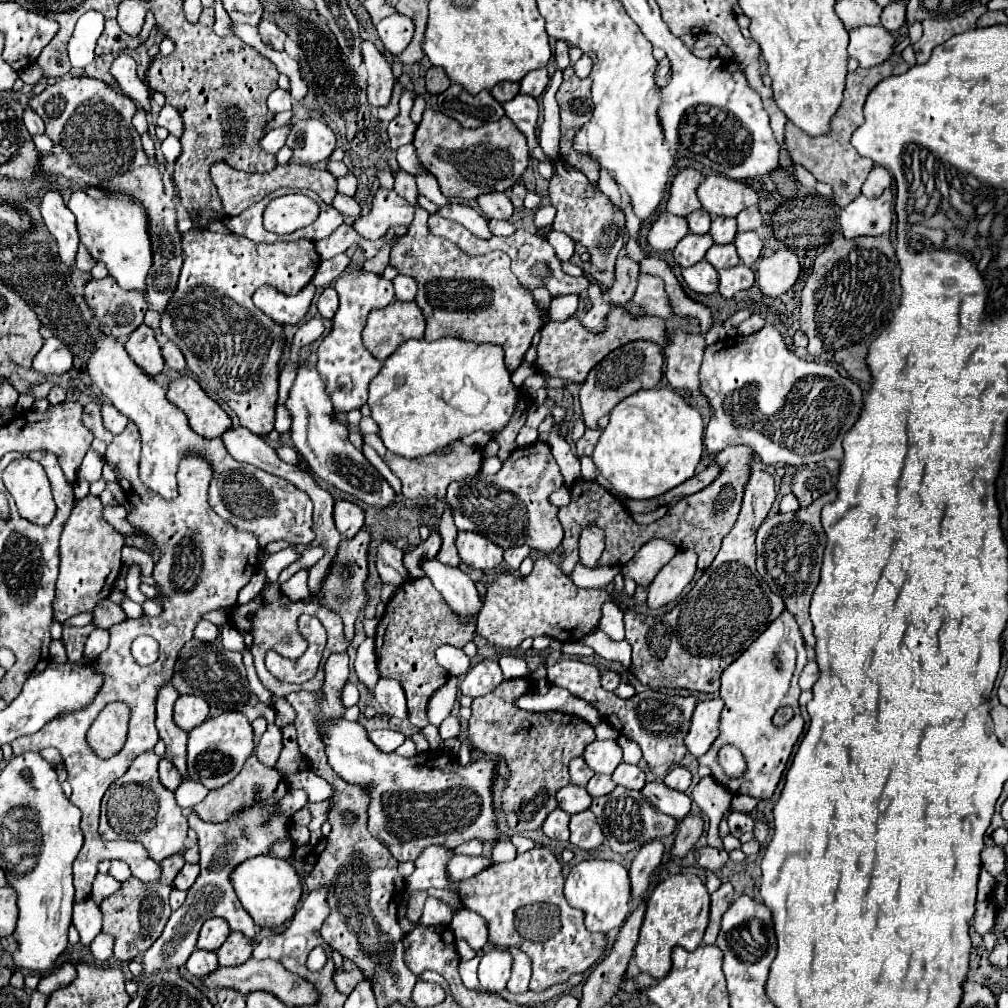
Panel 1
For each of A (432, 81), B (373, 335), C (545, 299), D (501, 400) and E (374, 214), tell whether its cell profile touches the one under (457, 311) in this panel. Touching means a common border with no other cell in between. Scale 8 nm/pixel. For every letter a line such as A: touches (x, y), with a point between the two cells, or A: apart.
A: apart
B: touches (423, 316)
C: touches (536, 303)
D: touches (476, 343)
E: touches (413, 216)

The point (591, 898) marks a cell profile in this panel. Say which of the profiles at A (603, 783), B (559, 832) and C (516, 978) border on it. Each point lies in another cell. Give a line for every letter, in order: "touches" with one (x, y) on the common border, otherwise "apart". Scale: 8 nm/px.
A: apart
B: apart
C: apart

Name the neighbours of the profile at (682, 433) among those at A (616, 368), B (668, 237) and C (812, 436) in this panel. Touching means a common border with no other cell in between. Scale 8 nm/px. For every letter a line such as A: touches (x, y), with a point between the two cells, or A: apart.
A: touches (632, 394)
B: apart
C: touches (702, 440)

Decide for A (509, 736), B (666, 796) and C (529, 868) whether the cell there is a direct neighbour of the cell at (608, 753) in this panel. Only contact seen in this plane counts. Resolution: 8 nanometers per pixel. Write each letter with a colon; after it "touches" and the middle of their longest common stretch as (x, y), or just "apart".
A: touches (586, 747)
B: apart
C: apart

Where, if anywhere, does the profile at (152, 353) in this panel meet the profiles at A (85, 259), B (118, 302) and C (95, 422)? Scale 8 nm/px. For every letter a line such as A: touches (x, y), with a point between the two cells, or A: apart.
A: apart
B: touches (133, 331)
C: apart

